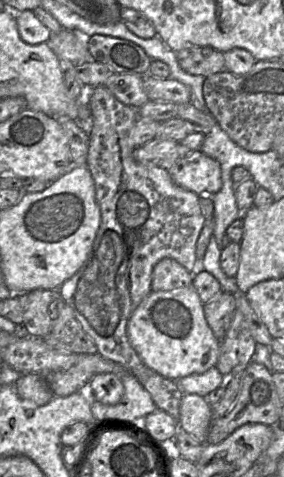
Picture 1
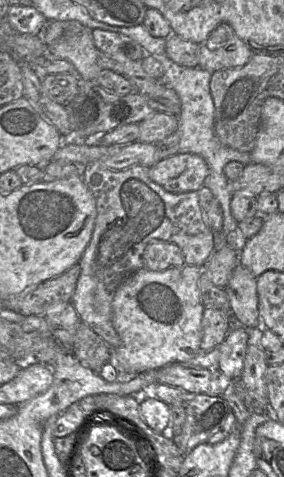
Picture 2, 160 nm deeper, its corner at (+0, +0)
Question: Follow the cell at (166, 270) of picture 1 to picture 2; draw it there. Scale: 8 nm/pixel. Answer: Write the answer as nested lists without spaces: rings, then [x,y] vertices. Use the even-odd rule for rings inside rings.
[[[161,240],[151,241],[146,246],[142,258],[144,267],[150,271],[164,271],[186,265],[179,247]]]

